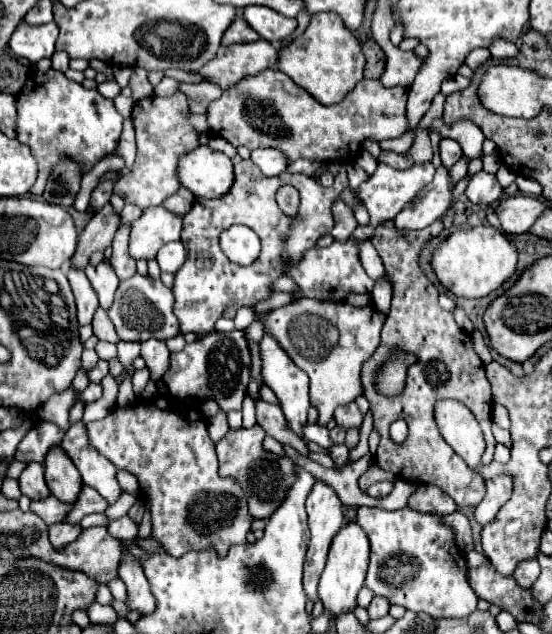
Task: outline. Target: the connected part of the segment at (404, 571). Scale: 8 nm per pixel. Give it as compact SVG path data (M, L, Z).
M361 506L357 510L357 522L369 536L371 542L371 560L365 578L365 586L375 594L389 600L389 604L399 604L413 612L425 612L433 618L465 618L477 610L477 594L467 580L467 562L465 552L459 550L455 542L455 532L441 516L421 514L411 508L401 510L383 510Z

